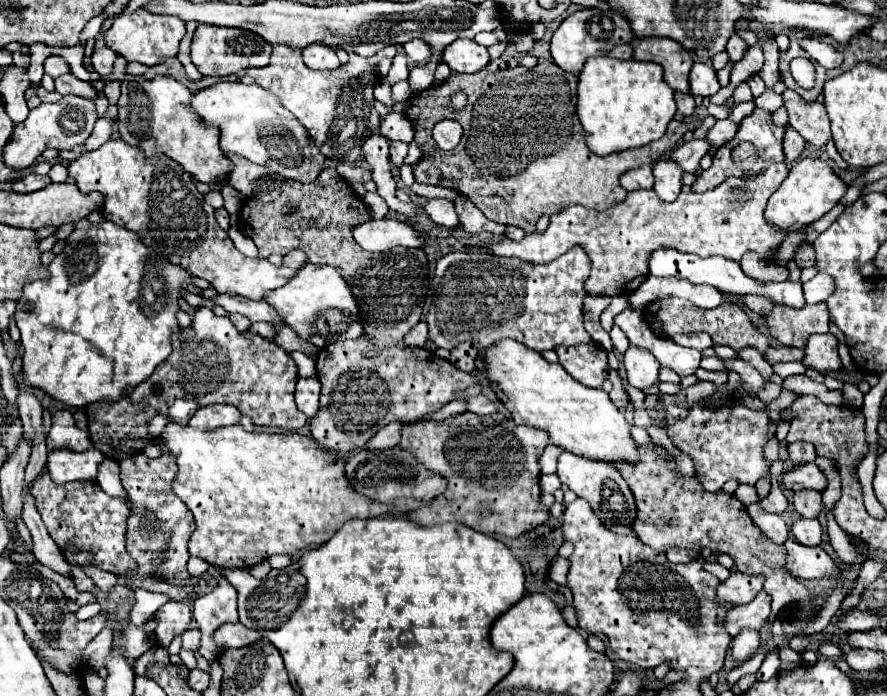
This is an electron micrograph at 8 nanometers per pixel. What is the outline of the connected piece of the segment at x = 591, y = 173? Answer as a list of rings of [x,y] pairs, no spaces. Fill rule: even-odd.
[[[543,57],[531,69],[517,65],[513,69],[509,67],[497,73],[489,73],[483,69],[477,75],[453,75],[445,79],[441,87],[411,95],[407,117],[415,127],[415,141],[423,147],[423,155],[413,169],[415,181],[449,187],[473,201],[489,219],[505,225],[517,225],[525,233],[531,233],[535,229],[535,223],[541,215],[553,215],[567,205],[583,205],[595,211],[605,211],[613,205],[619,205],[621,201],[625,201],[627,195],[627,191],[619,185],[619,177],[629,169],[635,169],[639,165],[653,165],[655,161],[659,161],[665,153],[673,151],[681,143],[683,133],[687,131],[687,123],[679,123],[673,119],[661,139],[651,141],[643,147],[611,153],[605,157],[589,153],[583,137],[583,127],[577,117],[577,77],[559,69],[553,61]],[[455,91],[465,91],[469,97],[463,113],[451,113],[447,107],[441,105],[441,97],[453,95]],[[441,119],[453,119],[463,125],[463,139],[453,151],[439,149],[431,137],[431,129]]]

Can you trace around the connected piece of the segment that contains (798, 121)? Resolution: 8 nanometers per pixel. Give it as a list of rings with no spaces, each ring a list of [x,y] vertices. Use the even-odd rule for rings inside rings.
[[[785,91],[783,103],[789,113],[789,125],[801,133],[807,143],[815,147],[823,147],[831,139],[831,129],[829,129],[829,117],[825,111],[825,105],[817,101],[805,101],[801,95],[795,91]]]

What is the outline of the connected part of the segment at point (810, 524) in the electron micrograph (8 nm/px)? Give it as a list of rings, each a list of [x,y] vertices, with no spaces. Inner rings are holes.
[[[797,519],[793,523],[793,537],[795,541],[799,541],[801,545],[809,545],[809,547],[815,547],[821,543],[821,525],[817,519]]]

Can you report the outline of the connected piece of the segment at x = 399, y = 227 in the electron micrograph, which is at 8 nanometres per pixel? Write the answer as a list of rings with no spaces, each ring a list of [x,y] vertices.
[[[369,219],[353,227],[353,237],[357,243],[371,253],[387,253],[397,245],[421,247],[425,237],[419,235],[409,223],[399,219]]]

